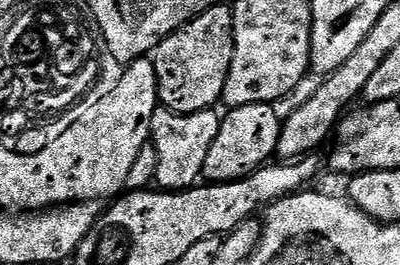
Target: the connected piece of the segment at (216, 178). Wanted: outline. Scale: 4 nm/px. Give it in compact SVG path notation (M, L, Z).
M274 104L246 105L227 109L219 122L217 139L213 139L213 147L209 147L209 155L205 155L203 177L211 183L245 179L276 156L275 148L280 135L281 117L276 113Z

